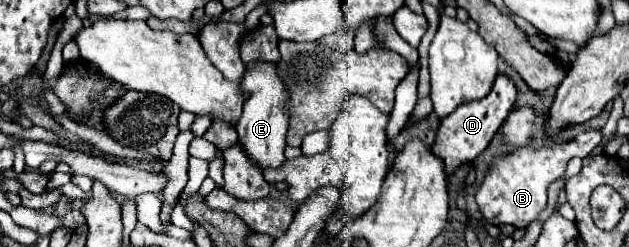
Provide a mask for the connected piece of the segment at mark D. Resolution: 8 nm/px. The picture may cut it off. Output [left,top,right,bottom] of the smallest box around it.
[432,73,518,171]

